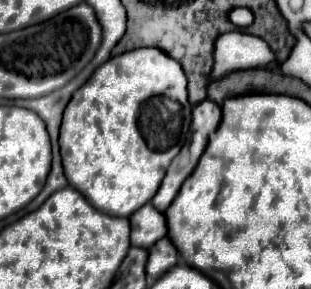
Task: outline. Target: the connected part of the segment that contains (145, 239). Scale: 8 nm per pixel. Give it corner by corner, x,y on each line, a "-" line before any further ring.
146,204
138,208
130,216
130,244
148,248
154,244
154,240
160,240
166,236
166,218
162,212
158,212
152,204

